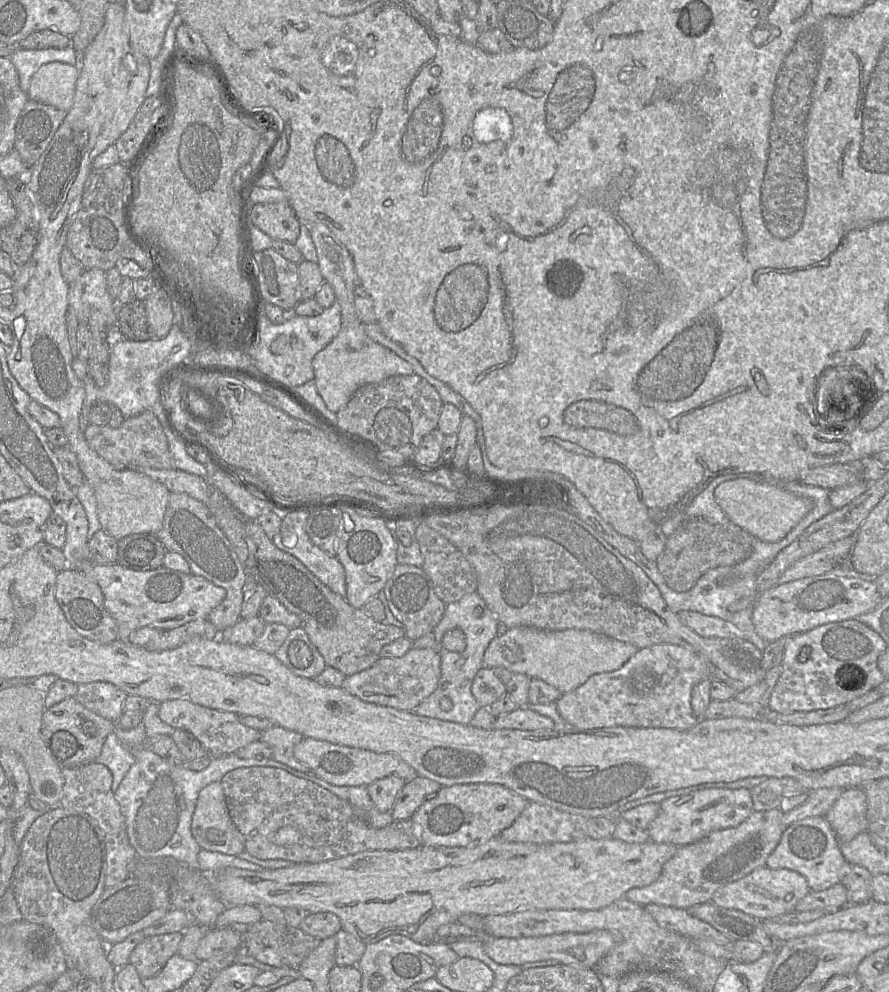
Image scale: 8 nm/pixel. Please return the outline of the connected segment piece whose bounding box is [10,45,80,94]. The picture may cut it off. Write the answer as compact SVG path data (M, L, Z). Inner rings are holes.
M71 45L63 49L17 48L10 57L17 70L20 87L27 94L31 78L40 66L49 62L63 62L78 67L79 72L79 58Z

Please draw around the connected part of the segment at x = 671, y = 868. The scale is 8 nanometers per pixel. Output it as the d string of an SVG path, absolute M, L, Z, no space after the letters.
M781 809L753 811L736 827L717 830L696 842L678 846L655 882L631 888L625 898L642 906L654 903L682 909L710 901L718 888L766 866L767 858L778 845L786 827Z

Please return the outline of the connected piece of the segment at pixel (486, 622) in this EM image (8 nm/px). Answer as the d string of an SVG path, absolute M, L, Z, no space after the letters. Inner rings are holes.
M475 591L464 595L460 600L446 604L443 617L433 629L436 642L440 645L439 655L441 657L441 676L436 690L424 699L413 713L437 718L444 721L451 721L460 724L469 724L475 713L481 707L472 694L472 684L476 673L483 667L484 653L490 642L497 636L499 619L487 607L485 601ZM452 629L461 629L466 637L466 648L463 652L451 652L442 646L444 634ZM447 697L452 701L452 708L444 711L440 702Z

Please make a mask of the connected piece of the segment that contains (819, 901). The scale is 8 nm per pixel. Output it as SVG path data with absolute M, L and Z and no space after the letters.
M838 883L825 890L810 890L796 904L794 911L824 910L826 913L832 913L848 904L846 888Z

